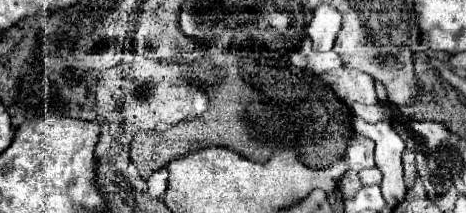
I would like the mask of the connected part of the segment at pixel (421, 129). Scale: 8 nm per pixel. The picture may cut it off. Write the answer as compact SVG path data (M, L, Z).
M412 119L412 125L410 127L418 135L422 135L426 139L426 147L428 149L434 149L434 147L446 143L448 137L450 137L450 131L442 123L434 123L434 121L414 121Z

